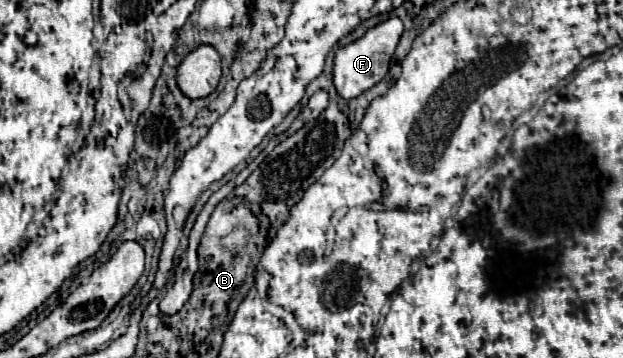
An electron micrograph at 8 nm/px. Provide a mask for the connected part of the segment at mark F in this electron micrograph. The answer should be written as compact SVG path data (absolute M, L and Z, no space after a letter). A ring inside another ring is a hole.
M388 18L372 28L366 30L366 34L362 38L358 38L356 42L342 46L336 50L334 56L334 86L338 90L338 94L346 100L360 96L364 90L376 86L386 74L388 74L388 64L390 58L394 54L394 48L400 40L404 32L404 24L400 18Z

